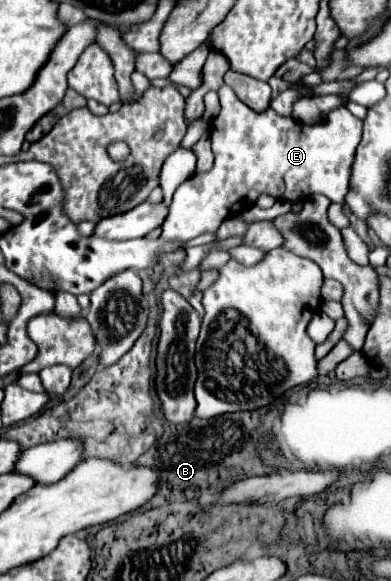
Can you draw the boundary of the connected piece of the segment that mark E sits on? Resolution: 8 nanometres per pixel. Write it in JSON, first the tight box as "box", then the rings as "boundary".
{"box":[162,85,362,241],"boundary":[[[228,85],[218,89],[218,97],[222,109],[212,121],[210,135],[214,167],[208,173],[189,177],[178,187],[164,219],[162,241],[188,241],[202,233],[212,233],[226,217],[252,207],[260,193],[284,201],[302,201],[308,195],[320,193],[332,203],[344,203],[350,165],[362,133],[358,117],[346,107],[338,107],[322,123],[304,125],[280,117],[274,109],[264,113],[252,111]]]}

